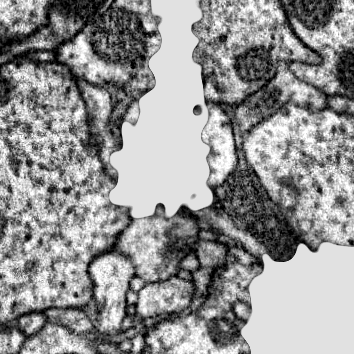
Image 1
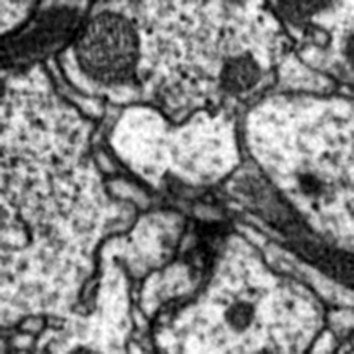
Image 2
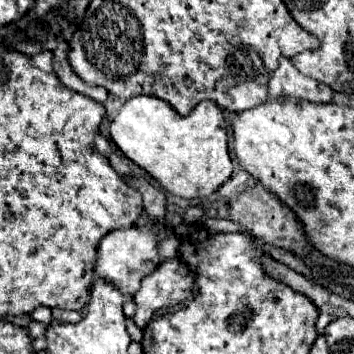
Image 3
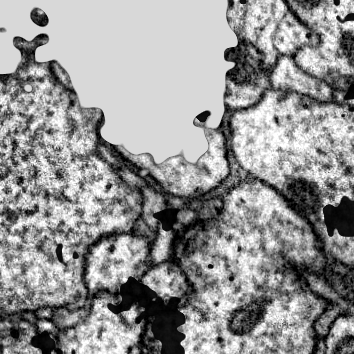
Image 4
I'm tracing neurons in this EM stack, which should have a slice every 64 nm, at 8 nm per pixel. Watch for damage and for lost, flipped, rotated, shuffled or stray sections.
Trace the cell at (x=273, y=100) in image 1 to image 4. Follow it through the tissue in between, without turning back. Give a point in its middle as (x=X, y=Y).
(x=287, y=77)

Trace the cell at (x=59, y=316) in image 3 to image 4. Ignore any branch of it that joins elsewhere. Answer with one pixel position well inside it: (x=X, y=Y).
(x=63, y=318)

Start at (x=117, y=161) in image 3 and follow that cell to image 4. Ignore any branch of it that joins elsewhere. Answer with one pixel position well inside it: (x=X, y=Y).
(x=131, y=179)

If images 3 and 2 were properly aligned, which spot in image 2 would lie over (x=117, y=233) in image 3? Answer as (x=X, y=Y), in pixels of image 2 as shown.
(x=110, y=243)

